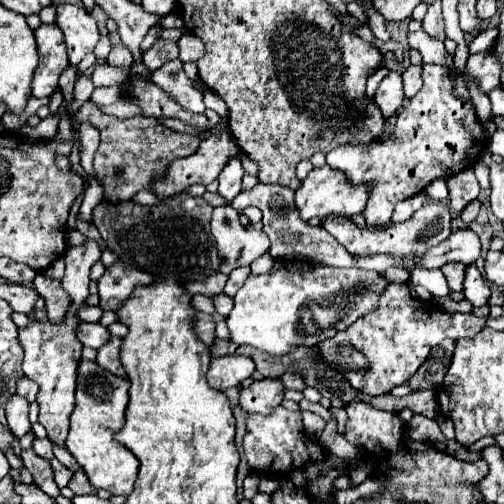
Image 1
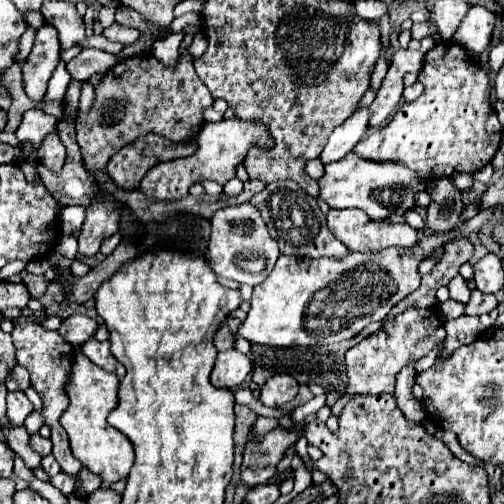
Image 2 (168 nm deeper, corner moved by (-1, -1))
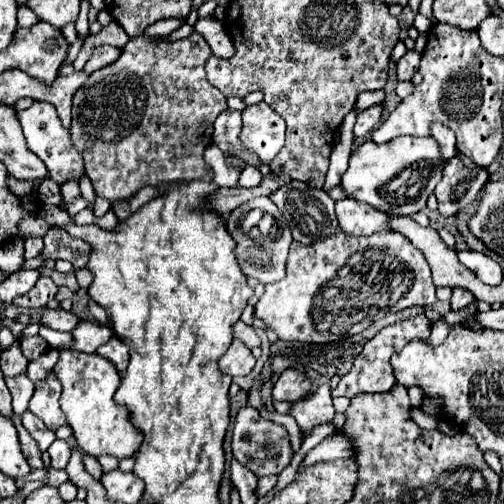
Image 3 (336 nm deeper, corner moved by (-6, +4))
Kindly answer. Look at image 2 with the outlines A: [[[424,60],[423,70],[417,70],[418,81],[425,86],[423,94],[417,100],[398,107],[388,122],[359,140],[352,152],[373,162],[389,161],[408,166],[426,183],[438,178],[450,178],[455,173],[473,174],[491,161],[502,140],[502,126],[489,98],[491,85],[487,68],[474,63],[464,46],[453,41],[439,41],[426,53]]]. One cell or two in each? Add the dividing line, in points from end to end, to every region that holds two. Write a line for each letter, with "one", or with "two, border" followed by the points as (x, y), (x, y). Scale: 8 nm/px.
A: one

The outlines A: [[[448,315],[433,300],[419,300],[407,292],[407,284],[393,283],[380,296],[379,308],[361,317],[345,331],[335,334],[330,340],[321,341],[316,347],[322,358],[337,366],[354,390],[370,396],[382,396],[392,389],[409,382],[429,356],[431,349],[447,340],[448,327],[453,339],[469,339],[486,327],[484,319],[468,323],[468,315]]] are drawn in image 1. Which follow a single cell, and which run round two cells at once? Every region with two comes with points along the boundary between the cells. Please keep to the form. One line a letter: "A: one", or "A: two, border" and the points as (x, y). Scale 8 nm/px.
A: one

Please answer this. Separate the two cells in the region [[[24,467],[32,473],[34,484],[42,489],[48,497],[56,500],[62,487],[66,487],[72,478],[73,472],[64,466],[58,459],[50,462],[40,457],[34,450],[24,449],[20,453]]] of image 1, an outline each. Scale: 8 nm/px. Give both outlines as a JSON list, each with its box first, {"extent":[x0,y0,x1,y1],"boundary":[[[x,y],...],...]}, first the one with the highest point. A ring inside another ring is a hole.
[{"extent":[20,448,61,500],"boundary":[[[31,448],[21,451],[20,457],[22,457],[21,461],[23,462],[24,467],[32,473],[34,484],[38,485],[48,497],[56,500],[56,497],[61,495],[61,489],[57,487],[56,482],[54,481],[50,462],[43,459],[43,457],[40,457]]]},{"extent":[50,458,73,489],"boundary":[[[55,458],[50,459],[50,465],[57,487],[59,487],[59,489],[66,487],[70,482],[70,478],[72,478],[73,472],[64,466],[61,461],[58,461],[58,459]]]}]

